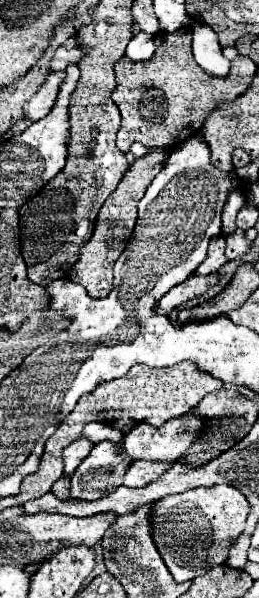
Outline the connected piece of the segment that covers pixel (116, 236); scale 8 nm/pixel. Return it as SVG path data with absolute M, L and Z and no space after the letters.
M155 148L155 150L151 150L149 156L137 158L135 164L131 166L131 170L119 182L117 190L101 206L93 238L81 248L79 262L73 266L71 276L69 276L73 282L87 288L91 298L105 298L111 292L111 288L113 288L113 266L115 266L117 258L121 256L121 252L125 250L125 246L127 246L127 242L131 238L131 232L135 228L137 204L143 198L149 182L153 182L153 178L163 170L169 152L171 152L171 148Z

